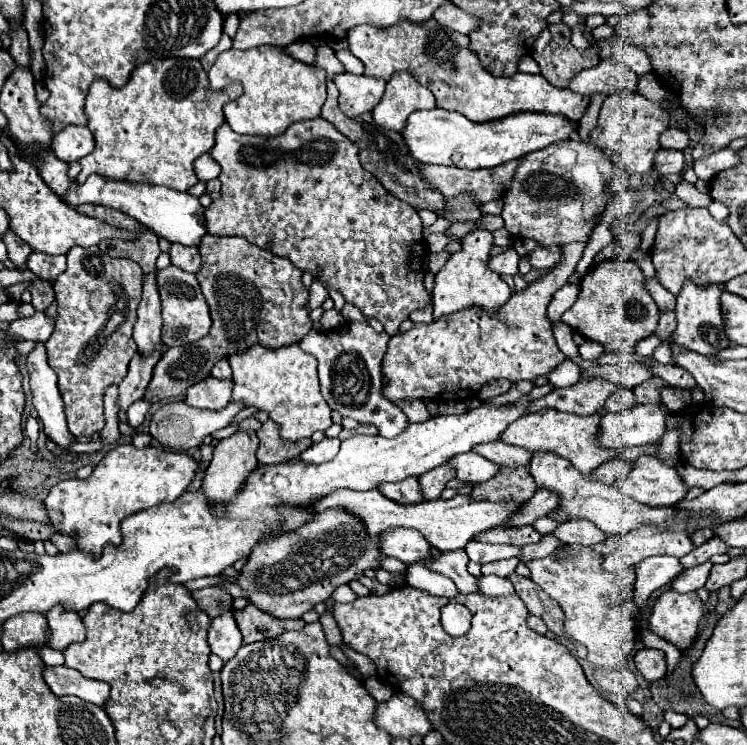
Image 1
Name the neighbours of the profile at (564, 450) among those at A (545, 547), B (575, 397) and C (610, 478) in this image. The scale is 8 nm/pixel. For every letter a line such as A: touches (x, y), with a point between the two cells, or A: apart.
A: apart
B: touches (562, 410)
C: touches (600, 466)

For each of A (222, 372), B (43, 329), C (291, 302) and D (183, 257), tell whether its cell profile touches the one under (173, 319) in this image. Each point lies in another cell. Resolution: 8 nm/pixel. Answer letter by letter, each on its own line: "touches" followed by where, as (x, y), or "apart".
A: apart
B: apart
C: touches (209, 316)
D: touches (182, 268)

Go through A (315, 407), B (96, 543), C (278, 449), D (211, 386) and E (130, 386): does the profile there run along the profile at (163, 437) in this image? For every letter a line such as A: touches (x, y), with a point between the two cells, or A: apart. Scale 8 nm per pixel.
A: touches (239, 402)
B: touches (172, 450)
C: apart
D: touches (205, 409)
E: apart

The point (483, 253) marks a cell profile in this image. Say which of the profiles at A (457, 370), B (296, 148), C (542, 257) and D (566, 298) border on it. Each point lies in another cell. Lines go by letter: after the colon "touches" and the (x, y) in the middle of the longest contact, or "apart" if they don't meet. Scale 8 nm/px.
A: touches (478, 307)
B: touches (432, 299)
C: apart
D: apart

